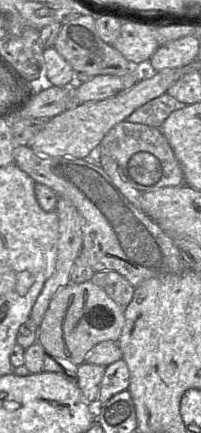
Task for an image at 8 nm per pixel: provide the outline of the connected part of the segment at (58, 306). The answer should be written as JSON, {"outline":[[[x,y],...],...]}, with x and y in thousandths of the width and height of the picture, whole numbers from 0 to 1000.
{"outline":[[[463,649],[343,654],[249,695],[189,755],[189,790],[229,815],[393,845],[438,813],[517,788],[582,790],[622,748],[617,714]]]}

